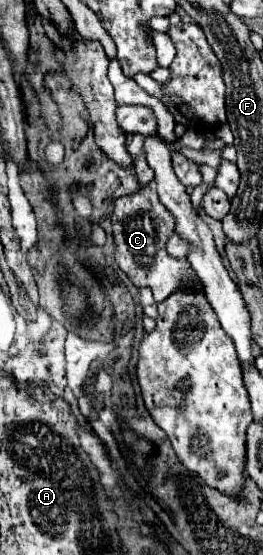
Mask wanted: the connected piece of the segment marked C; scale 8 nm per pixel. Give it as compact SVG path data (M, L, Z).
M143 187L135 195L117 199L111 221L117 249L117 265L133 281L135 287L149 287L157 303L165 301L169 295L185 287L203 291L203 283L193 267L187 263L187 259L177 259L167 253L165 245L169 235L175 231L175 217L159 201L155 189Z

